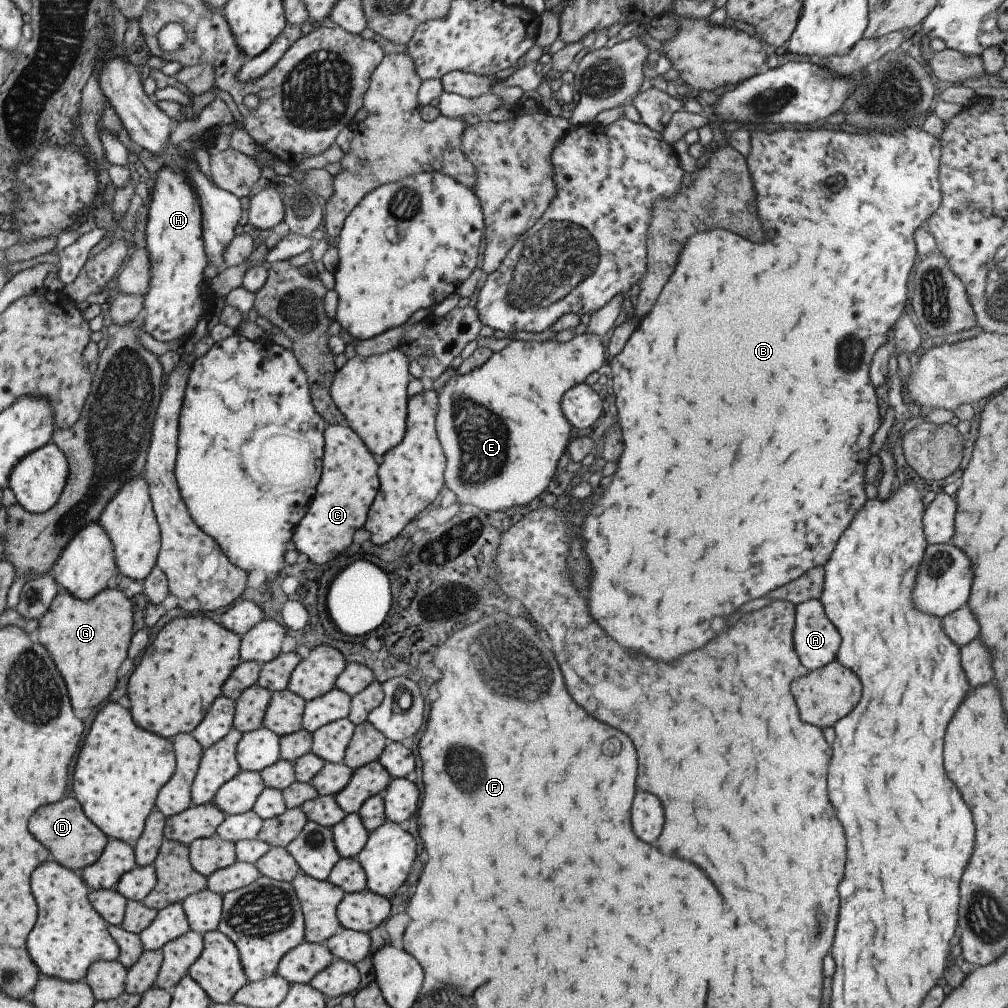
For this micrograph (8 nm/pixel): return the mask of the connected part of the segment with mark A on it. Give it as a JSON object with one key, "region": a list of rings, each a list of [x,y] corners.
{"region":[[[809,598],[795,604],[791,644],[803,668],[809,672],[829,664],[835,658],[839,642],[839,634],[825,618],[818,599]]]}

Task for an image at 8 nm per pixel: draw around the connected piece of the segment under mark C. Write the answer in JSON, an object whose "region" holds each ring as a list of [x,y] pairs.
{"region":[[[345,423],[327,425],[322,471],[307,512],[293,529],[290,544],[313,564],[323,564],[352,544],[353,533],[364,526],[368,508],[378,491],[378,465],[363,441]]]}

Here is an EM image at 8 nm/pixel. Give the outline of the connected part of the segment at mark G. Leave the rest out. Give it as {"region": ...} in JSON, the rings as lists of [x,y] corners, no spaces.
{"region":[[[106,587],[91,600],[77,600],[60,590],[37,620],[37,642],[47,648],[59,674],[63,674],[63,682],[75,710],[101,704],[115,688],[115,672],[125,660],[131,638],[129,634],[132,634],[132,603],[117,588]]]}

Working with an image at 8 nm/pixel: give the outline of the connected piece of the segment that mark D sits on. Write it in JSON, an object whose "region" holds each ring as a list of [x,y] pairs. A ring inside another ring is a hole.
{"region":[[[62,798],[55,804],[47,804],[35,810],[29,818],[27,830],[31,836],[43,844],[49,857],[63,868],[71,871],[82,871],[99,859],[109,838],[99,831],[83,814],[80,805],[73,798]]]}

